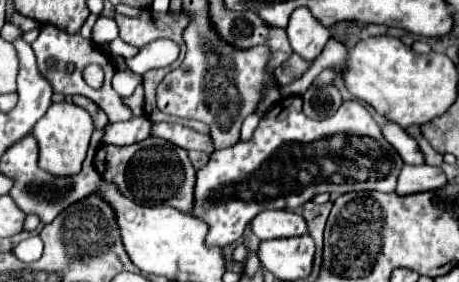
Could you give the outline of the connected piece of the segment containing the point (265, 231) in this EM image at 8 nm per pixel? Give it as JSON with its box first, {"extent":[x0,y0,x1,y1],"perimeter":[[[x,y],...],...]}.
{"extent":[250,209,308,239],"perimeter":[[[272,209],[258,213],[250,223],[252,233],[258,239],[274,239],[274,237],[296,237],[308,231],[302,215],[288,209]]]}

